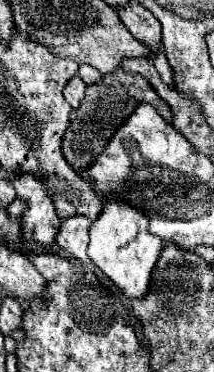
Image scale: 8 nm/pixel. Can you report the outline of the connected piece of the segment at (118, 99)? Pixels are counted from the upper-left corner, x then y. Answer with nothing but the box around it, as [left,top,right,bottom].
[63,69,173,171]

